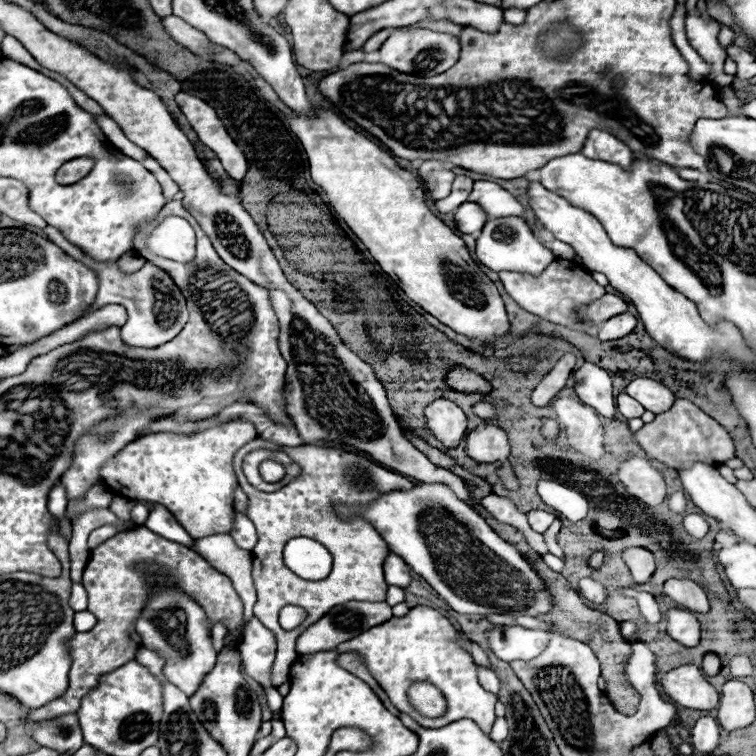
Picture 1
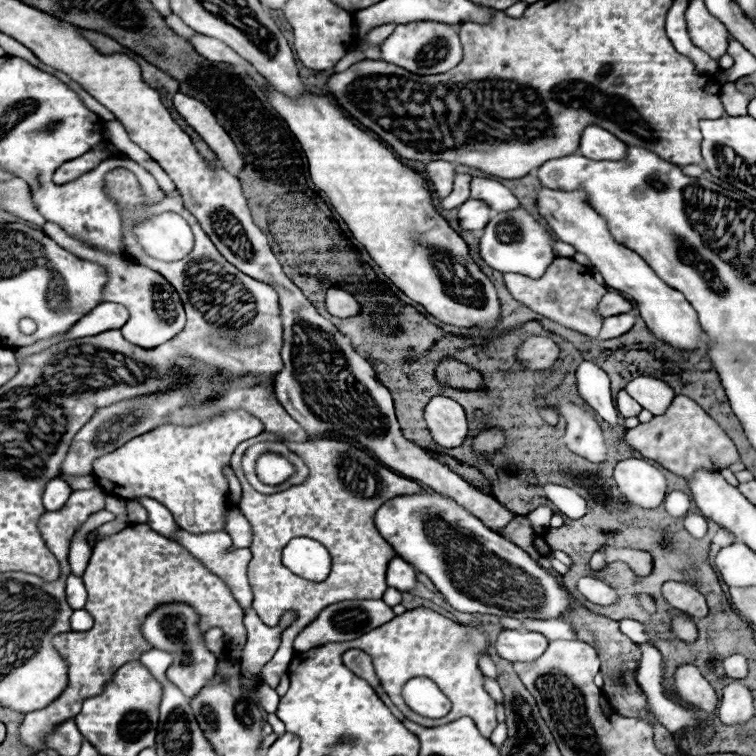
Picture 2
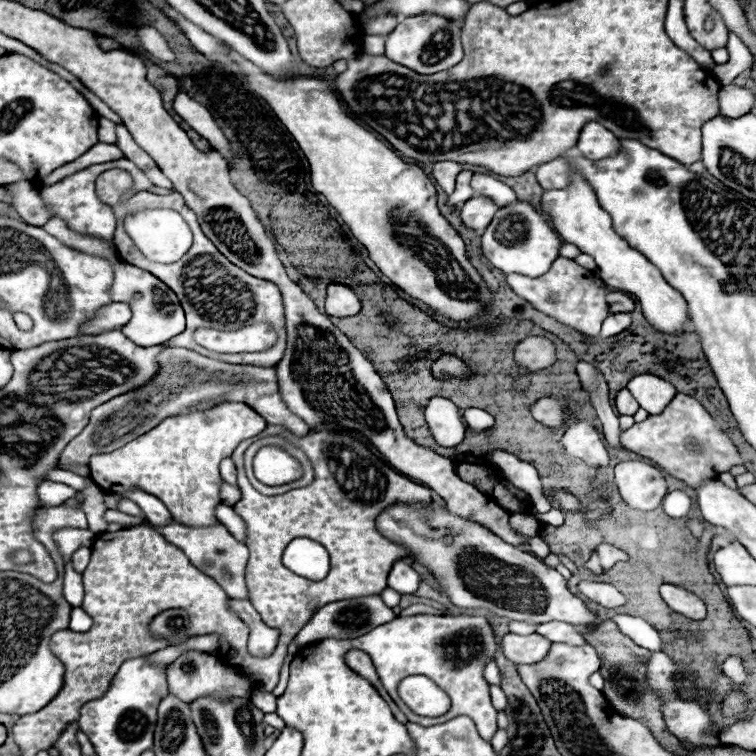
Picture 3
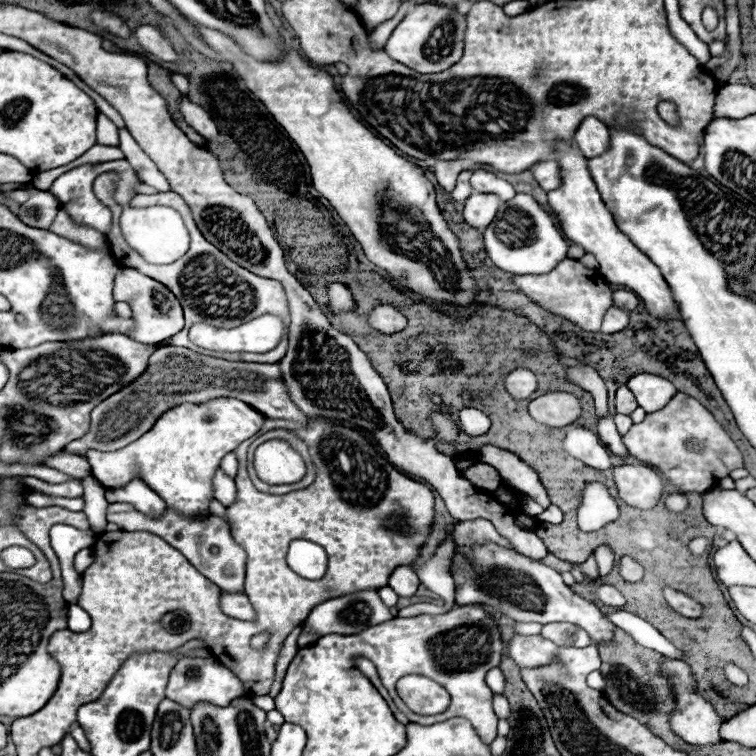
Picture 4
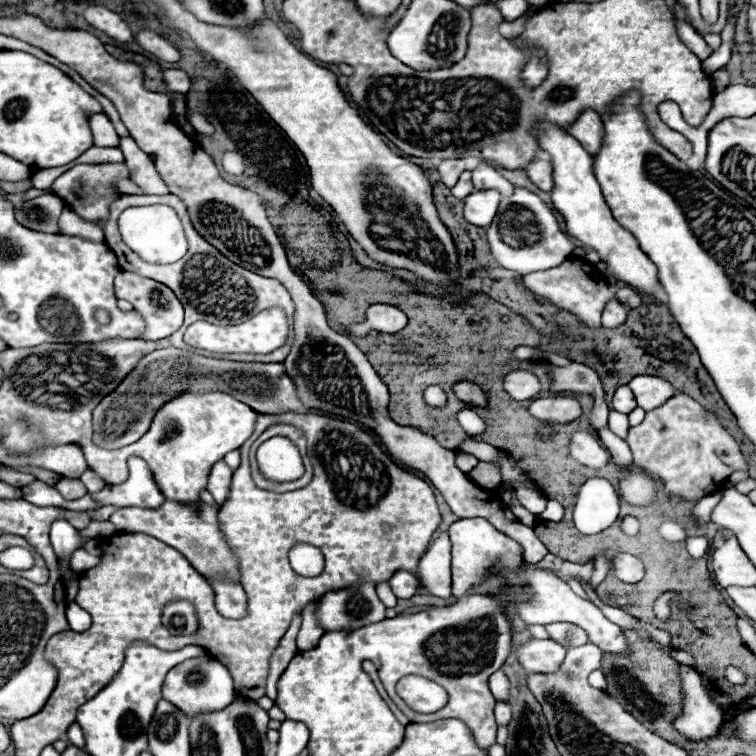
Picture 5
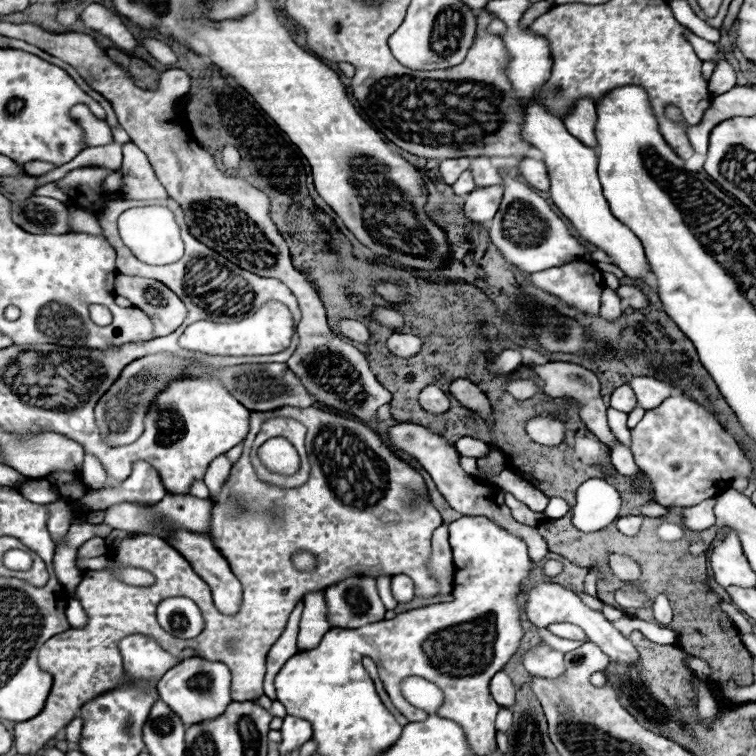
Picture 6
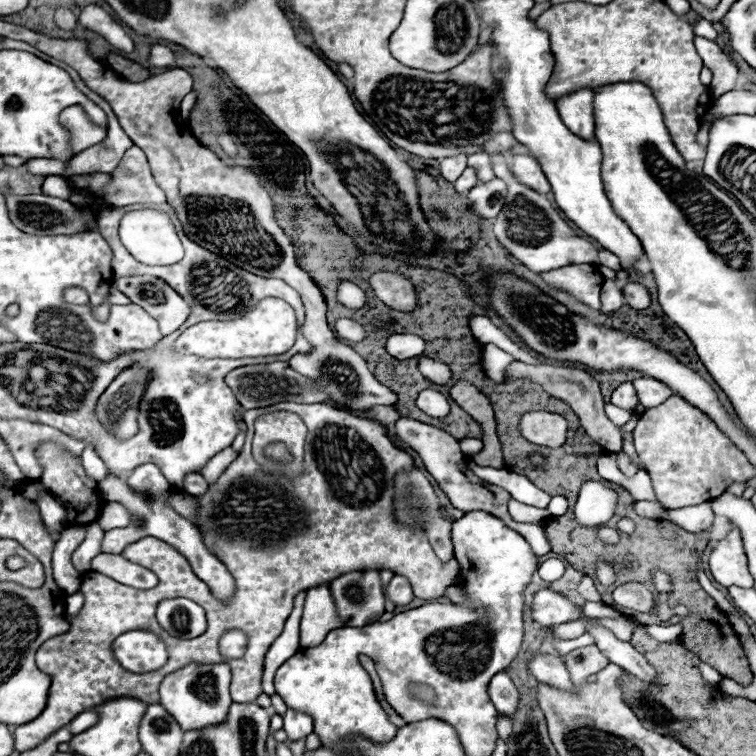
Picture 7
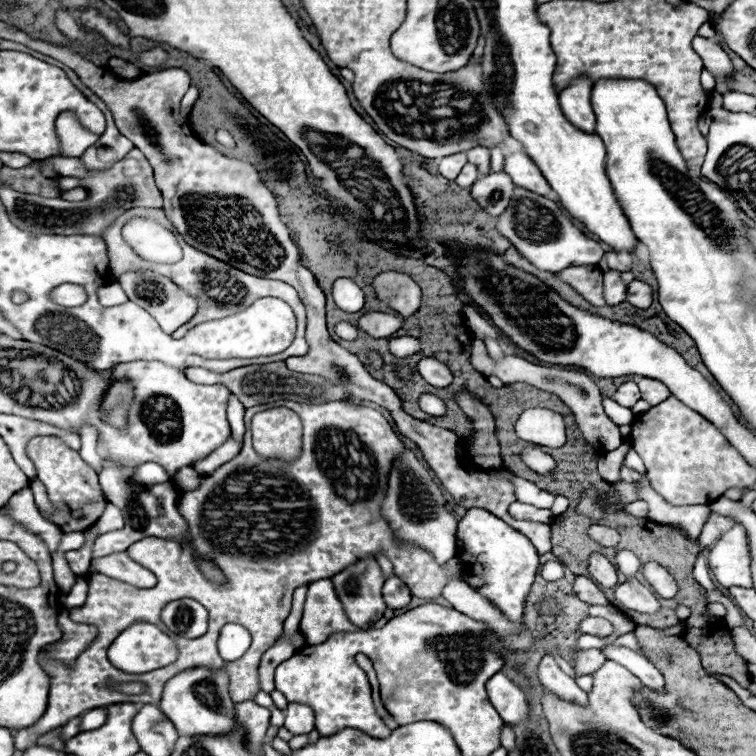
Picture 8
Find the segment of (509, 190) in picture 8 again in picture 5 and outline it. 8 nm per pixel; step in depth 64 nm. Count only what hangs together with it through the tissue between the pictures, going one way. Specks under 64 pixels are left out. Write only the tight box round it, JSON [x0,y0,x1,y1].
[464,190,502,228]

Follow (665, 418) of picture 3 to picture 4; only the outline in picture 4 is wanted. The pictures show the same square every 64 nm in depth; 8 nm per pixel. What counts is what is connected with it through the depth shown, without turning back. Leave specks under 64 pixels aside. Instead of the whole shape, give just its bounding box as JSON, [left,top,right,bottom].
[622,392,742,492]

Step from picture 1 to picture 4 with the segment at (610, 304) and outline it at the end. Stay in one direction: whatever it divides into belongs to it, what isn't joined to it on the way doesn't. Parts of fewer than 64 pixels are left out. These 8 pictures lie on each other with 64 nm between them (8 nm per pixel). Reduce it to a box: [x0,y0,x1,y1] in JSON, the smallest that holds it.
[614,290,638,310]

